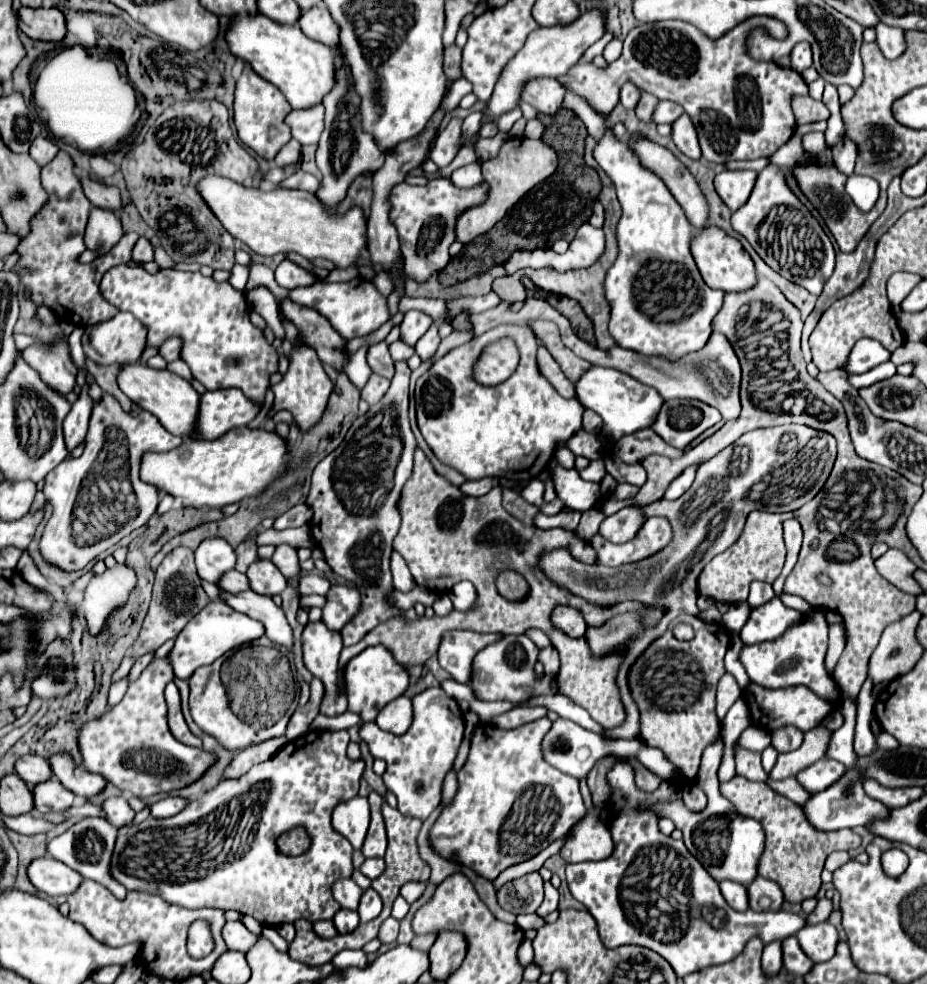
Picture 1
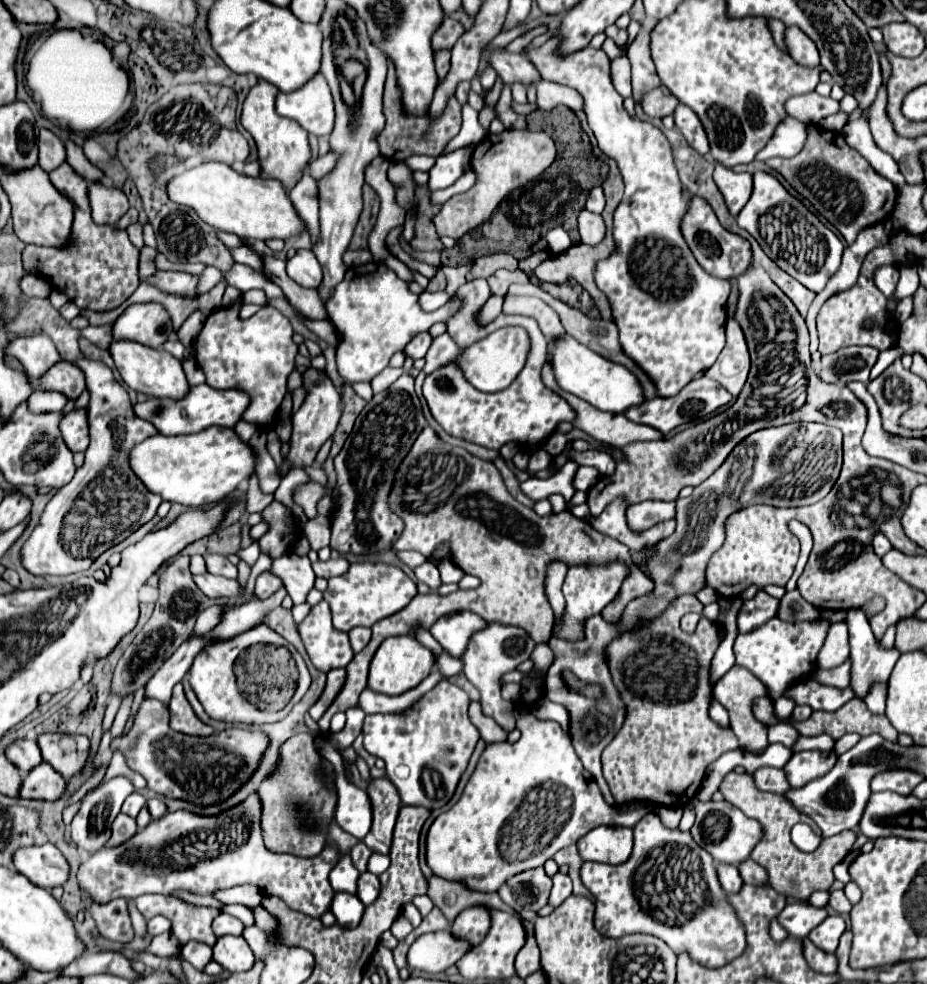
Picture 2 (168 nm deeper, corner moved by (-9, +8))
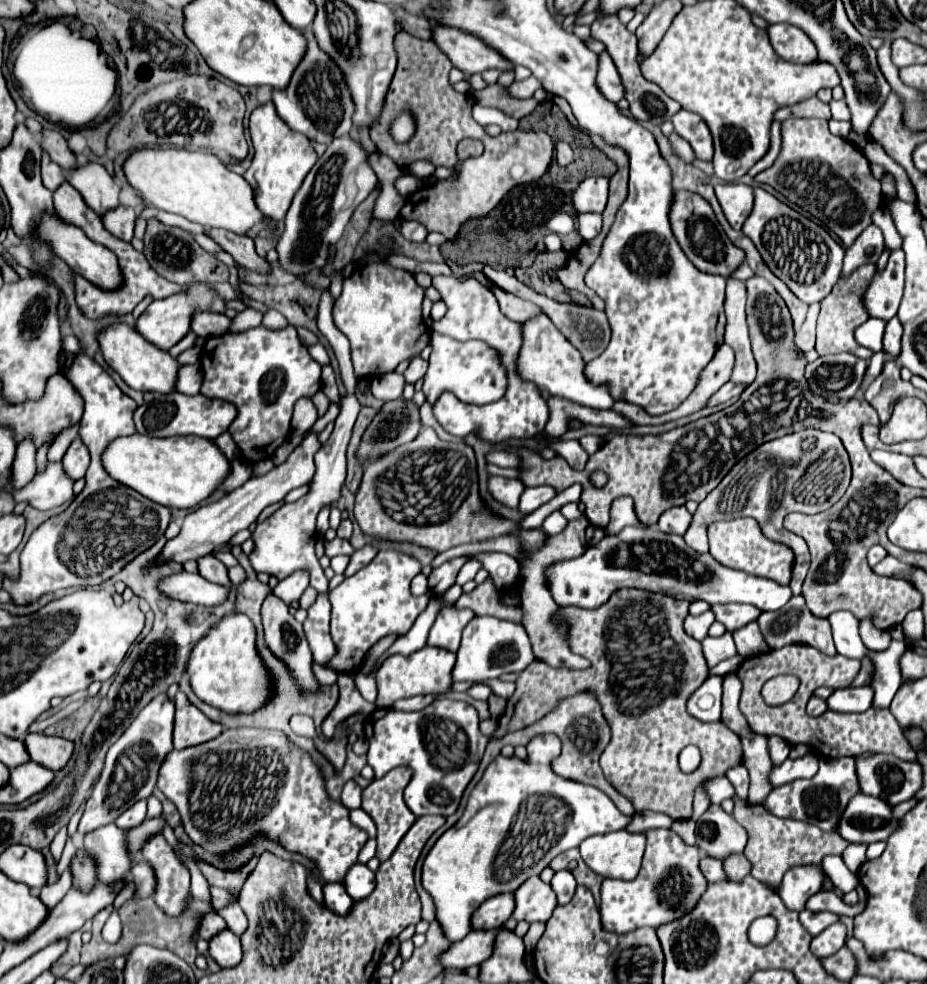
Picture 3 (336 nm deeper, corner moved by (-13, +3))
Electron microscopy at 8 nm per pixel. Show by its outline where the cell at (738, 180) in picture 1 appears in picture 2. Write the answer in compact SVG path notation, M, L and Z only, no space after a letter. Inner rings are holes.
M716 165L714 183L718 185L730 213L736 217L742 207L748 203L752 193L752 175L750 173L734 173L722 165Z

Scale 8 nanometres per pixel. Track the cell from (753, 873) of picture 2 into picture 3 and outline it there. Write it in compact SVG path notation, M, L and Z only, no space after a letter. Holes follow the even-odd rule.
M732 854L730 858L724 860L724 866L726 866L728 880L732 880L732 882L742 882L752 870L752 864L748 862L748 858L744 854Z

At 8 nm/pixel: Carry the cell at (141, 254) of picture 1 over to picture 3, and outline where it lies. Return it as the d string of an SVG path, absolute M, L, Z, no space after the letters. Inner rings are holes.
M118 206L118 210L112 210L110 214L106 214L106 218L102 218L106 230L110 230L112 234L126 242L134 238L134 220L136 212L128 206Z

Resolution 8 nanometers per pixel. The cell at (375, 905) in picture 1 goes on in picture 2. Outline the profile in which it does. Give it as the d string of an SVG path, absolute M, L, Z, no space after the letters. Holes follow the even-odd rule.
M368 871L360 873L360 877L358 877L358 891L356 891L358 899L364 905L370 905L370 903L376 901L378 893L380 893L380 881L378 881L378 877L368 873Z

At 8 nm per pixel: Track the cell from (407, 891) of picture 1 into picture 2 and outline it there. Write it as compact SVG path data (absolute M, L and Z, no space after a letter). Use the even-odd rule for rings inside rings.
M418 895L418 897L414 897L414 901L412 901L412 903L416 905L416 909L420 911L420 915L422 915L422 917L426 917L426 915L432 911L432 907L434 907L428 895Z

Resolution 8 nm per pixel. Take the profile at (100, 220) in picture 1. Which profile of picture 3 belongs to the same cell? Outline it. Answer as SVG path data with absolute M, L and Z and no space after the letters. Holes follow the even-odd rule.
M84 164L78 166L66 178L84 198L84 202L98 214L104 216L108 210L120 206L120 188L114 184L112 176L100 164Z

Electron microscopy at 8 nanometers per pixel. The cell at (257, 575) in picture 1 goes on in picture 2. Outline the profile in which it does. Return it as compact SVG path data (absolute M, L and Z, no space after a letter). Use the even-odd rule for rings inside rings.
M266 571L266 573L262 573L258 579L256 579L256 597L258 599L266 599L266 597L270 597L274 591L278 591L282 587L282 581L276 577L276 575L272 575L270 571Z

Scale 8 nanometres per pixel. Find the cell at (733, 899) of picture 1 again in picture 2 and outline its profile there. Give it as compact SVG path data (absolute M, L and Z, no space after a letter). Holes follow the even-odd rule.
M716 863L716 873L718 873L718 881L726 893L738 893L742 889L742 879L734 865Z

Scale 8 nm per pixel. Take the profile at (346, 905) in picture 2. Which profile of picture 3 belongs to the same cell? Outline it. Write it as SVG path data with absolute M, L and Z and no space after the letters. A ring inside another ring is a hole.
M338 882L324 884L324 904L328 910L332 910L338 916L346 916L354 908L354 900L348 896L346 888Z

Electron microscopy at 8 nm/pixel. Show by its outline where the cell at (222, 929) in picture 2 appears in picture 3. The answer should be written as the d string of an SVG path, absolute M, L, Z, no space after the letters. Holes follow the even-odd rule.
M204 914L200 920L202 928L200 928L200 938L204 940L212 940L216 934L220 934L222 930L226 930L226 920L218 914Z

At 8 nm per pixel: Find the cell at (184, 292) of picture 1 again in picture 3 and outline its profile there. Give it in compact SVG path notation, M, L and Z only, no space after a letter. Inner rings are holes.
M266 326L244 332L226 332L212 336L204 344L201 368L202 394L222 398L238 408L238 416L230 426L230 434L242 454L252 460L264 460L286 440L290 432L292 408L300 396L312 396L320 390L320 364L298 342L294 326L270 330Z

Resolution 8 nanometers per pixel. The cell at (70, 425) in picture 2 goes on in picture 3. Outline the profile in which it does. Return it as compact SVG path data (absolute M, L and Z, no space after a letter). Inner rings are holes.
M80 438L72 440L70 448L66 450L66 454L62 458L62 464L64 464L66 474L70 474L72 480L78 480L86 474L88 464L90 464L90 452L86 450L86 446L82 444Z

